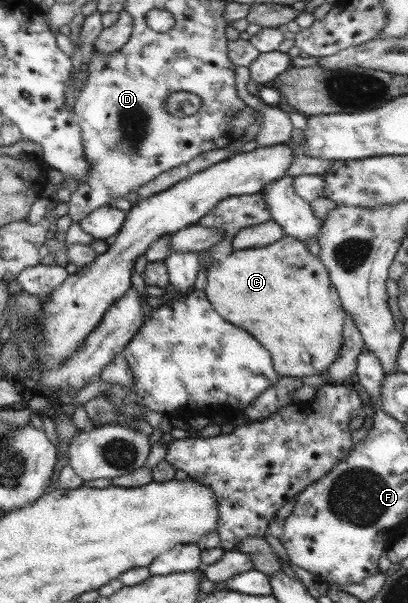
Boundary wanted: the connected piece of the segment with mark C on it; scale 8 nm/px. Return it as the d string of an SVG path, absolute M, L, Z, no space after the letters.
M284 234L272 245L233 251L225 260L210 266L206 272L204 295L211 308L222 319L227 319L234 327L243 327L243 331L259 341L270 354L278 378L319 375L335 361L343 341L344 310L328 279L326 267L309 253L305 243Z

